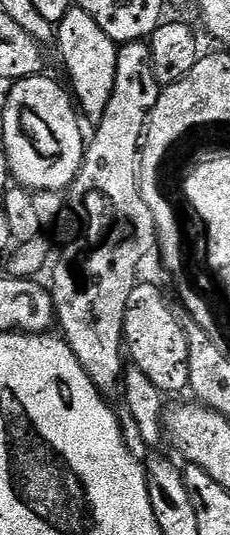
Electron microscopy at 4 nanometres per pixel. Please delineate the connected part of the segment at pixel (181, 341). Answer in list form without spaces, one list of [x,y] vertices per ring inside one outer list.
[[[136,284],[135,290],[131,292],[129,307],[125,307],[125,353],[130,364],[141,367],[141,371],[149,375],[153,387],[165,395],[179,393],[189,386],[189,343],[183,322],[178,316],[175,318],[174,311],[167,306],[157,286],[143,284]]]

